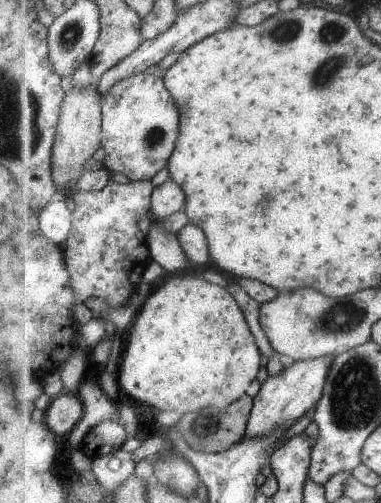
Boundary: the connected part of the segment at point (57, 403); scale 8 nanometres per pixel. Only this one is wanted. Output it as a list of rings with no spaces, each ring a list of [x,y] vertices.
[[[62,390],[52,398],[52,404],[48,408],[48,426],[58,434],[70,434],[76,425],[81,422],[85,413],[85,406],[74,393],[66,393]]]

